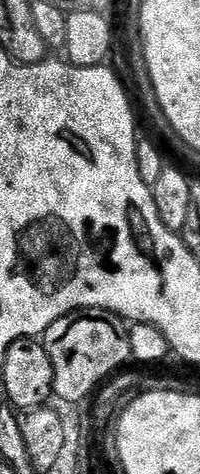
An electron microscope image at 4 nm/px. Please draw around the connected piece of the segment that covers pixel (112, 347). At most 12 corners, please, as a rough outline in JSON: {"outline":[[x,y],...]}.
{"outline":[[61,316],[42,334],[54,397],[79,402],[131,362],[124,319]]}

